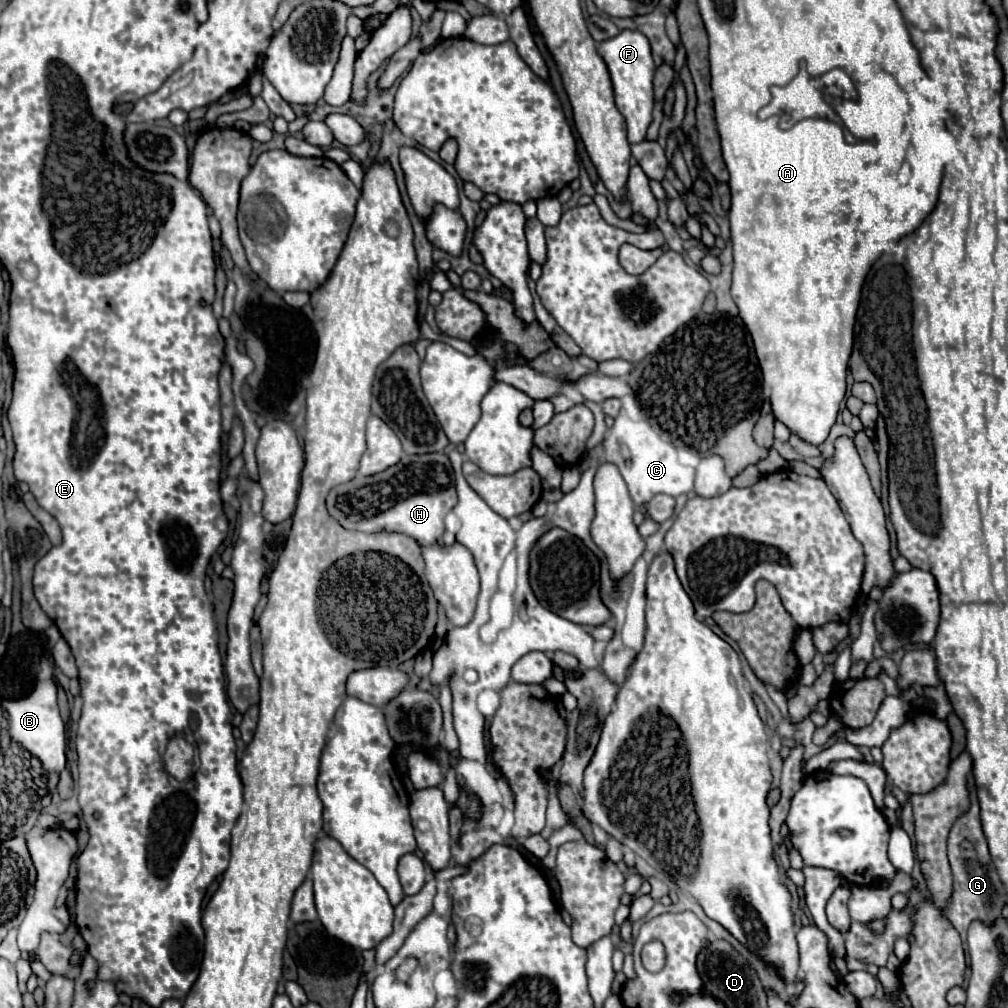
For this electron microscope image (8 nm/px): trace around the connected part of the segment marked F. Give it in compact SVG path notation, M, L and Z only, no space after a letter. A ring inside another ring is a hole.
M624 29L616 37L598 43L598 53L606 61L612 83L614 83L614 97L616 97L616 107L626 119L628 125L628 141L630 143L640 143L646 137L646 131L652 123L652 109L654 109L654 89L652 89L652 79L654 79L654 59L650 51L650 43L644 33Z

